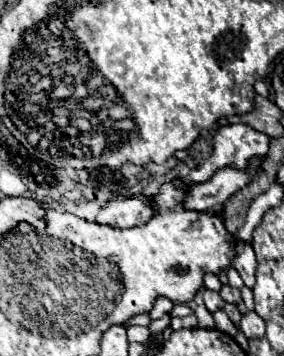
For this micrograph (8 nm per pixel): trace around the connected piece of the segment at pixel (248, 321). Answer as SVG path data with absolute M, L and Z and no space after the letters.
M248 311L242 315L242 331L248 339L260 339L264 337L264 321L254 311Z

